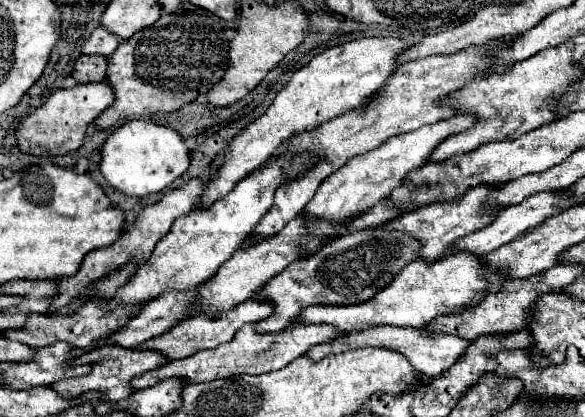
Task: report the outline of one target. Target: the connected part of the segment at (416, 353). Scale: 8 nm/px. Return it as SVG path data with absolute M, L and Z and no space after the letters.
M373 326L361 332L351 332L339 340L327 342L327 344L319 344L315 348L311 348L305 356L311 362L319 362L323 356L331 356L331 354L341 354L345 350L351 348L365 348L365 346L383 346L383 348L391 348L391 350L399 350L403 356L407 356L415 370L419 370L419 374L437 378L443 372L447 372L471 346L471 340L465 340L461 336L453 336L453 334L429 334L425 328L403 328L403 326Z

